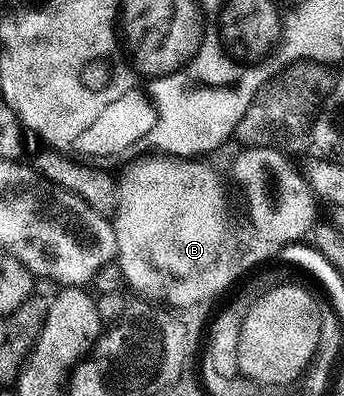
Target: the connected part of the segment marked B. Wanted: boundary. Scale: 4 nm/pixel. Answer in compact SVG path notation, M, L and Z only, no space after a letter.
M153 153L148 157L138 157L124 164L122 171L125 172L116 176L117 204L111 216L115 245L117 246L115 261L121 267L121 277L128 288L139 287L141 291L145 291L145 294L170 299L170 302L179 304L193 304L208 300L214 292L221 291L234 275L238 275L237 239L233 239L233 231L229 231L229 219L225 219L225 204L231 199L221 199L222 187L217 187L217 179L213 179L213 175L209 175L209 171L205 171L206 167L193 167L194 160L191 157L174 157L164 153Z

